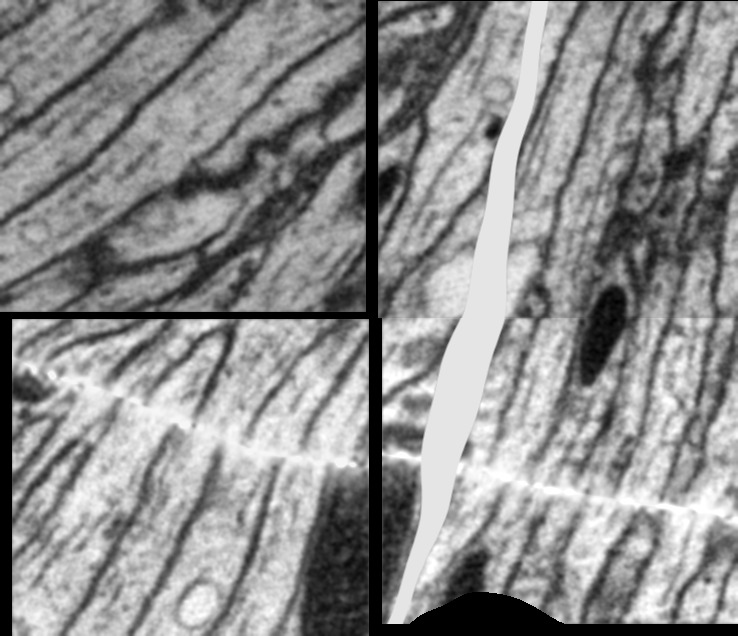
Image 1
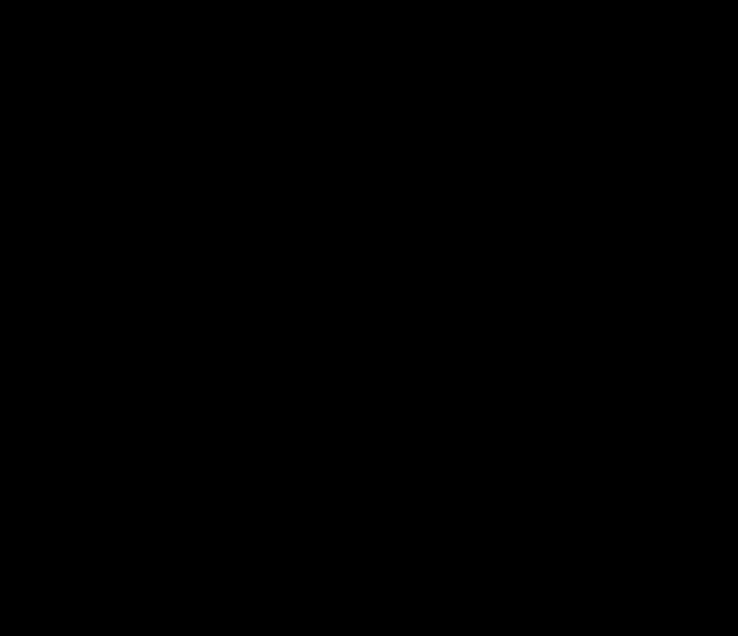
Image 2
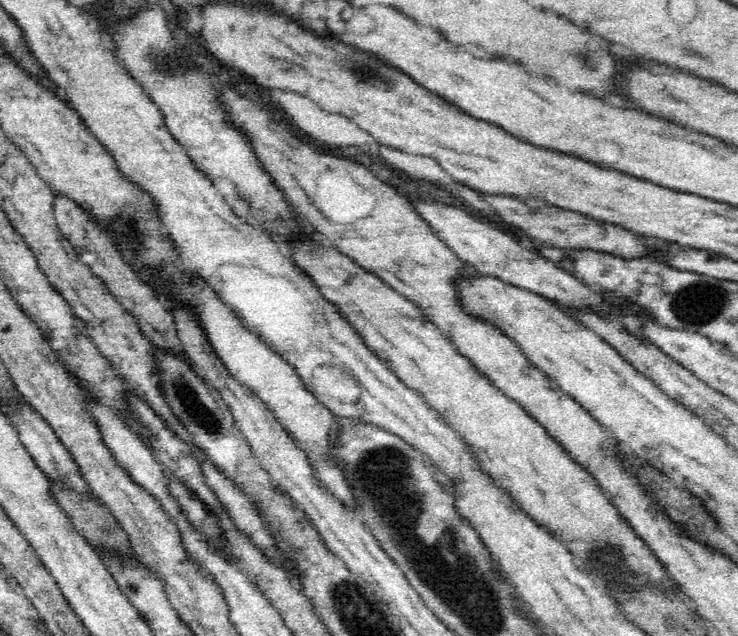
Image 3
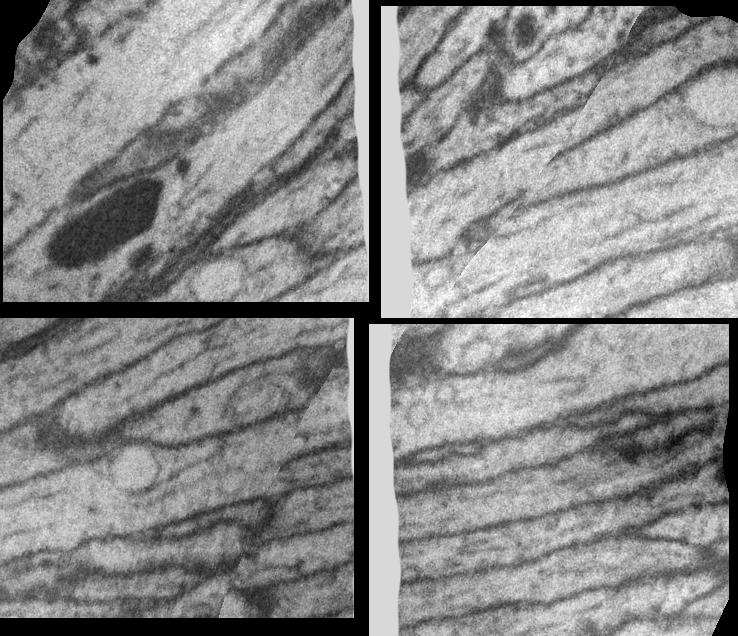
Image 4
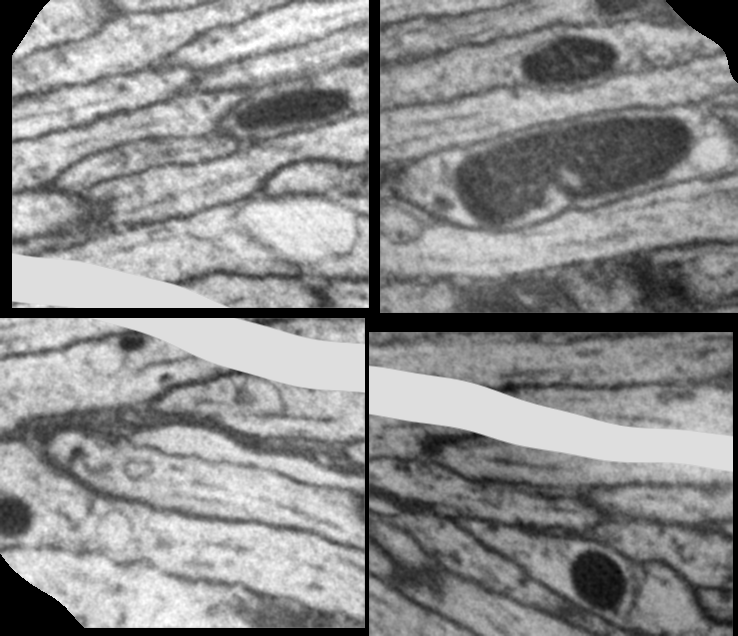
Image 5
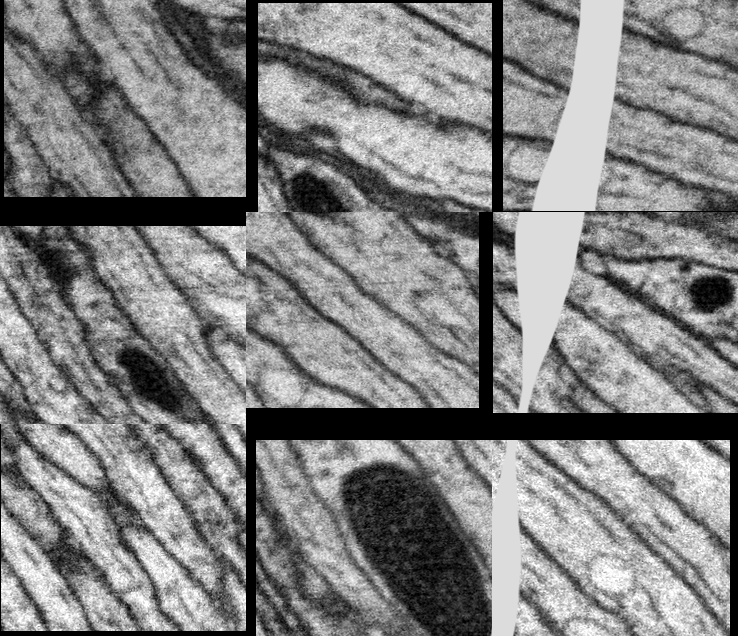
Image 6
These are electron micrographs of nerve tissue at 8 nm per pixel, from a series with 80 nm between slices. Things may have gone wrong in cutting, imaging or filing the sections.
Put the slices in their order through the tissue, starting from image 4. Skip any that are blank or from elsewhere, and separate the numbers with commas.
4, 3, 5, 1, 6

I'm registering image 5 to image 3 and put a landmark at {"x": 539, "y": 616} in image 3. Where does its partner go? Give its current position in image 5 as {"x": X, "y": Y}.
{"x": 703, "y": 180}

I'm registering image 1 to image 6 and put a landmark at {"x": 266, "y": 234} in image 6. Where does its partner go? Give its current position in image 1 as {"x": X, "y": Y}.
{"x": 411, "y": 239}

